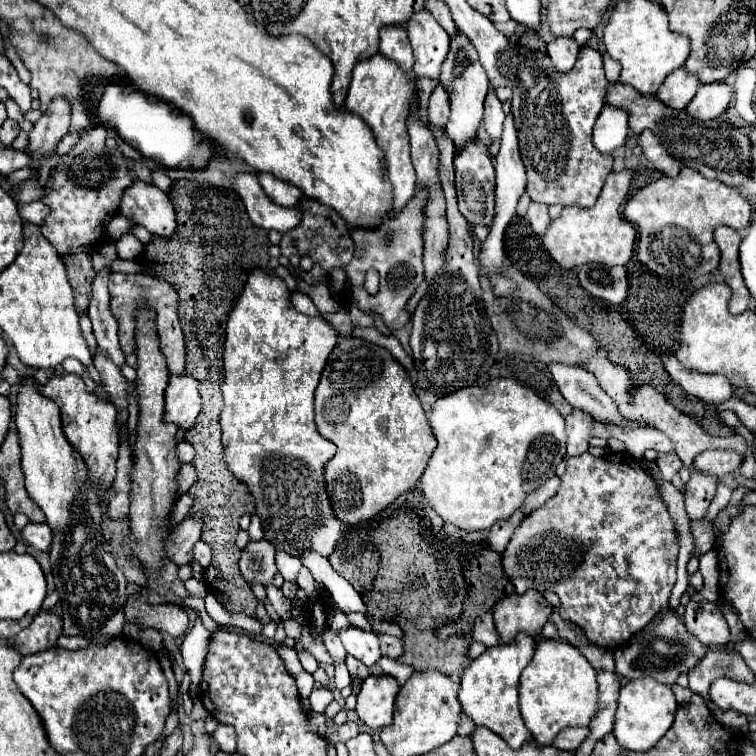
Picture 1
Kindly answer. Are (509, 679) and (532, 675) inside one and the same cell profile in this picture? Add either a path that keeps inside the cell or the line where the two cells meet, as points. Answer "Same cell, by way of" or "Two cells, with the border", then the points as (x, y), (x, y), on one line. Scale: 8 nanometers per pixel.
Two cells, with the border (532, 739), (532, 734), (525, 726), (521, 716), (519, 686), (521, 674), (533, 659), (539, 639)

